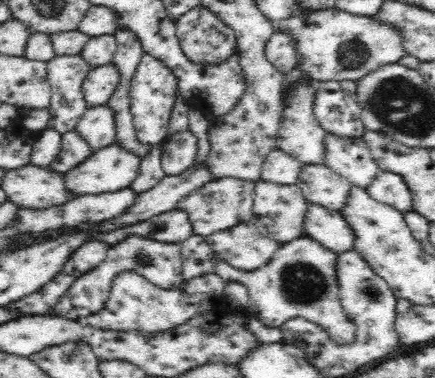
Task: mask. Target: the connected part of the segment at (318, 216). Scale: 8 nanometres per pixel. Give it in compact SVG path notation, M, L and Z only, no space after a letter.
M309 202L303 223L304 235L335 252L353 250L353 230L339 210Z

